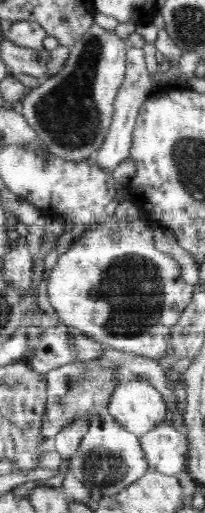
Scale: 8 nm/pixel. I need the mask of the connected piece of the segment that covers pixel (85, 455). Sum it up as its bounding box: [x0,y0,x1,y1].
[69,414,148,496]

